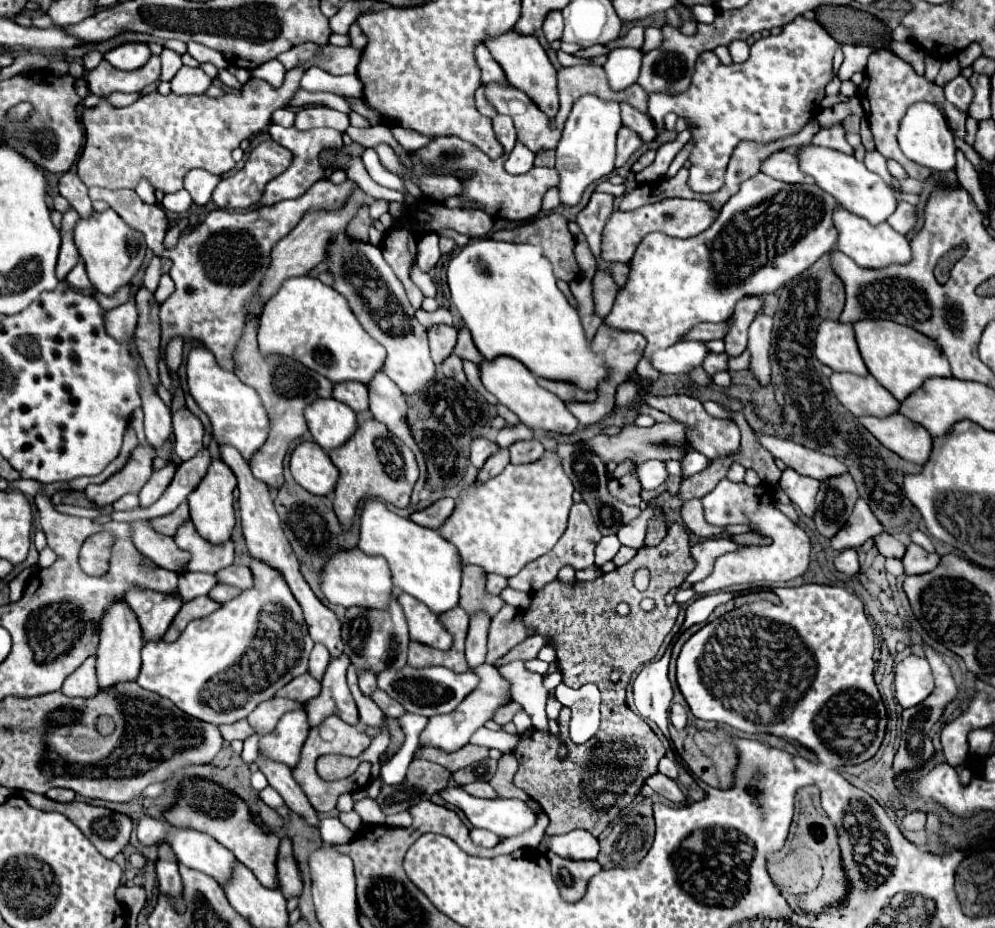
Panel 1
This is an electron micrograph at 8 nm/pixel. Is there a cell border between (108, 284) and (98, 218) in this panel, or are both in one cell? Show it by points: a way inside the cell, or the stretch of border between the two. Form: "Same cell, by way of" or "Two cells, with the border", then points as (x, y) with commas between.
Same cell, by way of (111, 250)

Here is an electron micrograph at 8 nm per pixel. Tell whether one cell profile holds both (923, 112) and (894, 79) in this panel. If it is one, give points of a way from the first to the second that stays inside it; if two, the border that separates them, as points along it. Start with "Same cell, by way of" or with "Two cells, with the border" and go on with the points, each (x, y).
Two cells, with the border (898, 143), (896, 138), (900, 121), (914, 103), (928, 102), (938, 106)

